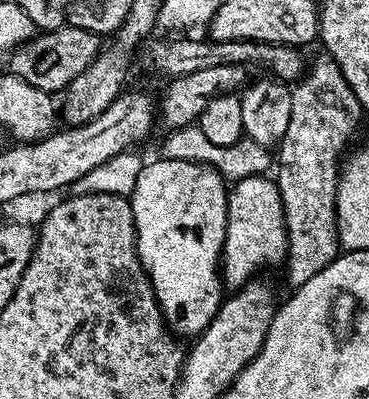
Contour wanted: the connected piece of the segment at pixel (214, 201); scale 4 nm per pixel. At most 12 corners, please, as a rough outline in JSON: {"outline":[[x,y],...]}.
{"outline":[[144,165],[137,253],[161,314],[196,338],[215,315],[227,181]]}

